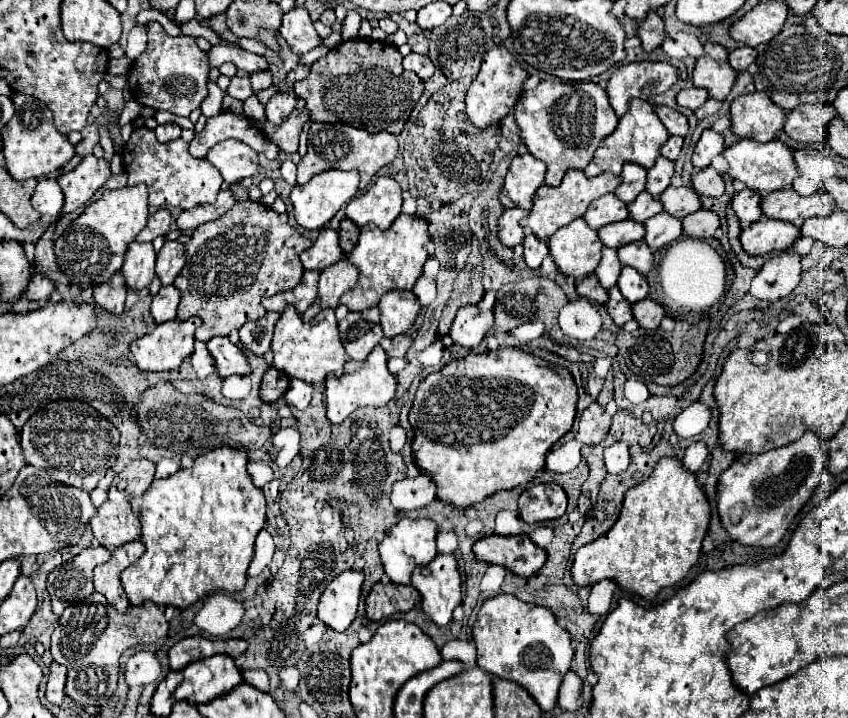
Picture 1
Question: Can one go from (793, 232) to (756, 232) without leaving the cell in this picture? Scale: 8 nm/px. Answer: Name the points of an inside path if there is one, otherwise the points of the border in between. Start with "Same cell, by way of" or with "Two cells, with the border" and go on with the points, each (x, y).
Same cell, by way of (763, 228)

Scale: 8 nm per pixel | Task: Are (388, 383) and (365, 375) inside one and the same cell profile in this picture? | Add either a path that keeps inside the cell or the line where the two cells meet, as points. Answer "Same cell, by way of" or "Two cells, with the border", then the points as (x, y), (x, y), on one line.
Same cell, by way of (377, 383)

